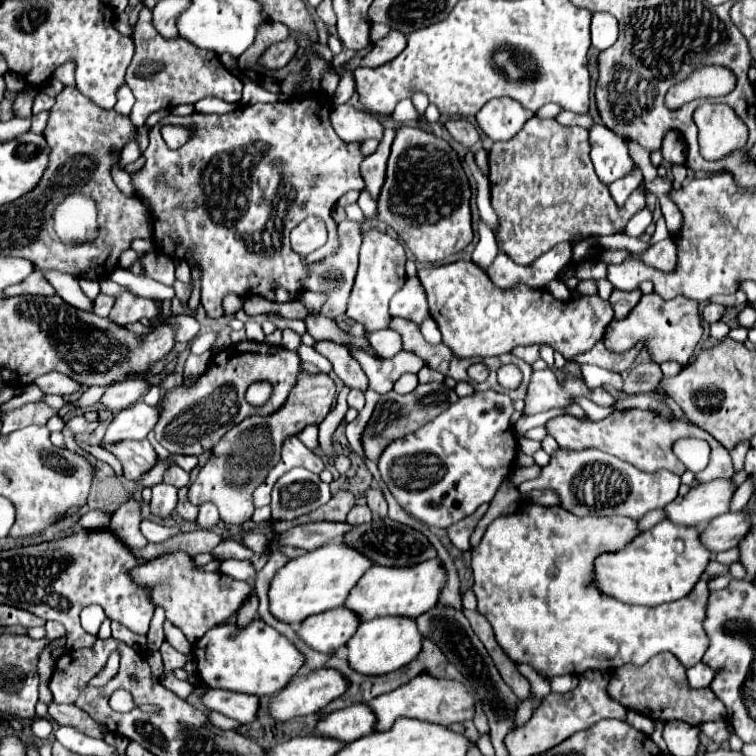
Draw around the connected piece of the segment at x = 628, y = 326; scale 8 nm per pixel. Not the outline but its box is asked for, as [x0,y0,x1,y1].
[604,293,702,365]

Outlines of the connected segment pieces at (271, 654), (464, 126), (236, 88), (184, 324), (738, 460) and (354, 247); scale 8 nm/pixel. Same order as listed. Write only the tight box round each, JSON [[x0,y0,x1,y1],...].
[[194,619,304,697],[444,119,480,147],[126,9,242,125],[164,315,200,343],[730,439,750,471],[304,219,368,319]]

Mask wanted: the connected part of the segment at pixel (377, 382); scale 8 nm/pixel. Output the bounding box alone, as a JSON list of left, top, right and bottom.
[350,351,424,394]

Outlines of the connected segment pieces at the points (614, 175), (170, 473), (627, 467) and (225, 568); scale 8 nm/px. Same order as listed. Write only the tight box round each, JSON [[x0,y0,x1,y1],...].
[[590,123,636,185],[164,465,190,489],[520,449,680,519],[220,559,256,583]]

